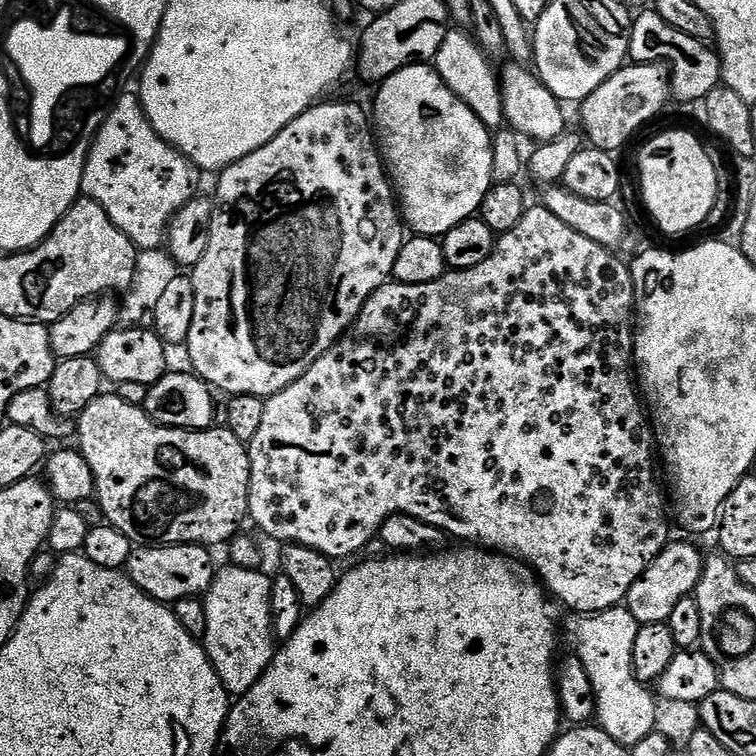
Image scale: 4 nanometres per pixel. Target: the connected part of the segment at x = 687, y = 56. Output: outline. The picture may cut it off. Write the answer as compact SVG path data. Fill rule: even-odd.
M644 10L632 24L628 52L638 64L663 64L670 73L670 92L684 104L702 102L710 90L721 87L720 57L705 41L676 30L664 22L655 10ZM709 48L709 49L708 49Z

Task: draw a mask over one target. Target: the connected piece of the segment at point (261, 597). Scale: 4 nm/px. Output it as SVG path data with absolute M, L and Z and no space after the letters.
M226 566L217 571L202 598L206 610L206 634L202 643L223 688L231 697L239 698L260 680L275 656L276 639L270 614L272 582L259 569Z

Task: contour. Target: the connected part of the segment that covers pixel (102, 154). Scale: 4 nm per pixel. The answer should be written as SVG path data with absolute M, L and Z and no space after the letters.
M138 96L118 101L111 119L98 130L92 148L88 151L80 190L87 199L98 202L98 206L102 206L106 214L110 214L110 222L114 222L114 226L118 226L118 230L122 230L122 234L126 234L126 238L130 238L137 249L159 249L165 243L168 226L178 210L182 210L186 202L196 199L201 191L200 176L202 177L201 169L178 149L167 144L154 130Z

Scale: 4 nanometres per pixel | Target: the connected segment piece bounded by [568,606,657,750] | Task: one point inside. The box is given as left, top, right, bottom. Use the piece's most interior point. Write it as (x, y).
(604, 640)

